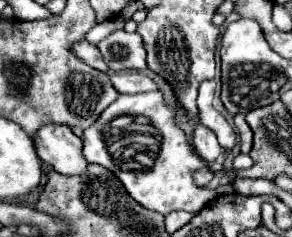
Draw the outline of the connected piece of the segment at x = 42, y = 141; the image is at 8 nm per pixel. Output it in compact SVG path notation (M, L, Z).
M44 125L34 135L38 157L62 175L80 175L88 167L82 155L82 139L66 125Z

